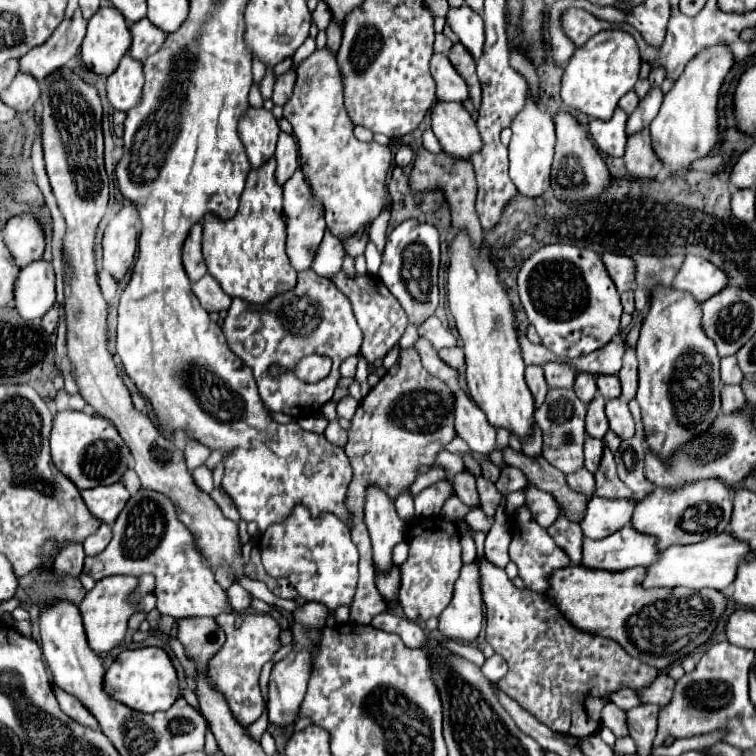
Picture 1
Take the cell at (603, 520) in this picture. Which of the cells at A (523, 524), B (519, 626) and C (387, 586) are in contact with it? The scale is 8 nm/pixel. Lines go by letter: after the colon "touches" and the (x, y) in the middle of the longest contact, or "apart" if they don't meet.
A: apart
B: apart
C: apart

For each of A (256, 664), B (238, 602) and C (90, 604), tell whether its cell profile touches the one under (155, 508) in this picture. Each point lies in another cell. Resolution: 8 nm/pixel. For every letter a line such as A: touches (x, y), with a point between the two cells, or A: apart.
A: touches (223, 613)
B: touches (227, 601)
C: touches (118, 574)

